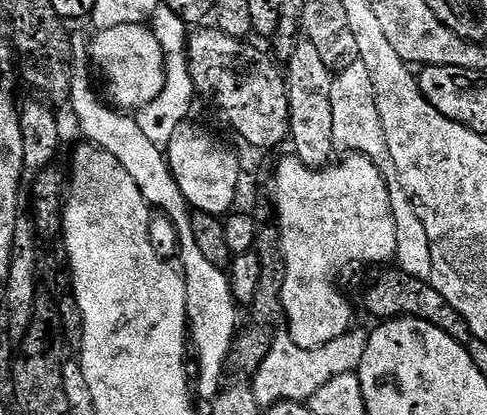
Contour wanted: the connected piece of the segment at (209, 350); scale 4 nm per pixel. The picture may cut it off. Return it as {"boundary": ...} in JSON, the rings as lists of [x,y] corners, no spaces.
{"boundary":[[[75,27],[70,30],[70,39],[73,62],[68,102],[84,136],[82,138],[88,144],[107,151],[107,155],[115,155],[115,159],[119,159],[119,167],[123,167],[123,171],[127,171],[127,175],[135,179],[135,187],[139,187],[145,202],[154,210],[162,209],[177,228],[177,241],[181,244],[180,268],[183,270],[187,295],[187,329],[191,334],[192,348],[193,345],[197,348],[197,361],[201,364],[201,374],[195,377],[195,381],[196,384],[197,381],[201,384],[203,392],[216,395],[223,388],[221,372],[227,369],[229,349],[233,346],[233,338],[239,328],[239,306],[233,300],[228,272],[215,267],[215,263],[211,263],[211,259],[207,259],[207,255],[199,251],[199,243],[195,243],[195,231],[191,231],[191,209],[185,204],[185,196],[179,191],[179,183],[175,183],[166,150],[155,147],[155,143],[148,140],[134,116],[123,115],[107,107],[93,91],[89,61],[90,35],[81,30],[81,27]]]}

